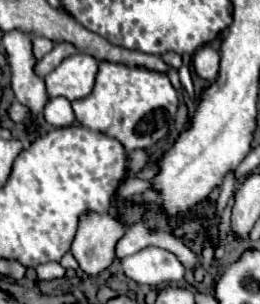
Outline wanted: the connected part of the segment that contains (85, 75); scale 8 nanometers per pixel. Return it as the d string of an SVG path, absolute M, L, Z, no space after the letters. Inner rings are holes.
M88 53L66 57L52 73L44 77L50 97L66 97L68 101L86 97L94 87L98 61Z

